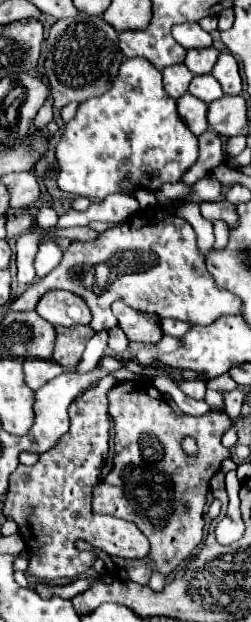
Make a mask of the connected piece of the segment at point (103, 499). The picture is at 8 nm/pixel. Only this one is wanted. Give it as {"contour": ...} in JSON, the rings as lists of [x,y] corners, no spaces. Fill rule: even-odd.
{"contour":[[[143,379],[121,381],[109,391],[109,415],[115,421],[115,463],[109,475],[101,483],[97,483],[97,487],[93,489],[95,511],[133,521],[149,539],[151,551],[143,559],[107,559],[107,555],[93,549],[89,543],[77,543],[77,549],[97,553],[105,561],[105,571],[113,579],[137,581],[141,585],[147,585],[151,573],[155,571],[165,577],[173,573],[179,567],[179,563],[183,563],[203,539],[203,525],[205,525],[203,505],[209,493],[209,479],[221,469],[221,461],[229,457],[229,451],[221,445],[221,435],[229,429],[229,417],[223,411],[209,411],[201,417],[177,415],[171,409],[171,405],[163,399],[163,395],[151,385],[151,381],[143,381]],[[185,435],[191,435],[197,439],[199,457],[183,455],[179,443]],[[185,503],[193,505],[193,515],[183,515]]]}

